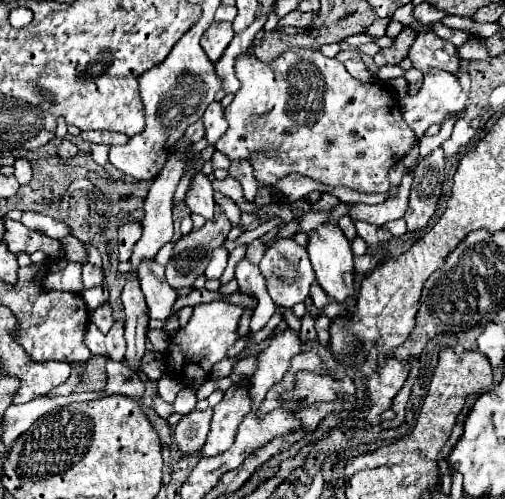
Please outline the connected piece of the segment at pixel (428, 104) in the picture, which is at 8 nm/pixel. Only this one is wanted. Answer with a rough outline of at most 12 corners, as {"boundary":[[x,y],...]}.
{"boundary":[[428,69],[420,91],[400,101],[408,127],[422,137],[468,95],[458,79]]}

